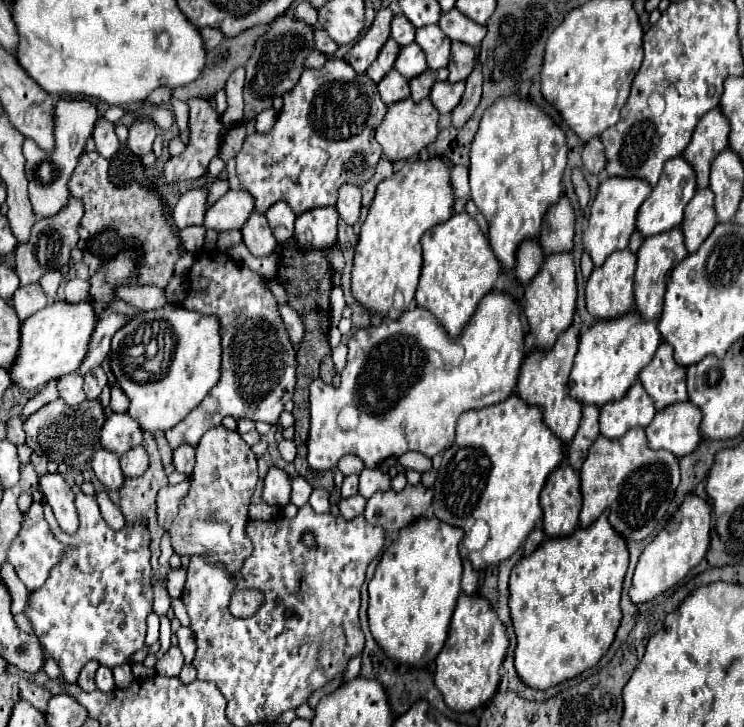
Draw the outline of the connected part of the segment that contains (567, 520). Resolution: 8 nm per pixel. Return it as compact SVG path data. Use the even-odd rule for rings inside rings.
M568 464L558 466L540 494L544 510L544 532L548 538L570 536L578 528L578 514L582 506L580 476Z

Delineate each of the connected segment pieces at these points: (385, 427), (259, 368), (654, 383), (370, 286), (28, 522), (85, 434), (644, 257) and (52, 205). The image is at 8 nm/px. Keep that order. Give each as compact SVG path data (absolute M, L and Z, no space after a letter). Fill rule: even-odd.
M502 292L486 294L462 334L452 340L452 346L446 346L446 360L438 350L422 348L416 328L422 312L426 310L414 306L398 320L384 318L378 328L360 328L348 340L348 358L344 370L340 372L338 386L328 386L322 378L316 378L310 384L310 434L306 446L308 464L314 470L332 470L346 454L360 456L366 468L376 468L382 460L402 456L408 450L418 450L432 458L452 446L460 414L504 402L510 394L514 394L518 370L524 360L524 328L520 322L520 308L512 298ZM458 342L464 348L460 358L454 354Z
M206 250L196 252L194 264L184 278L188 294L182 300L182 306L200 314L212 314L220 320L222 374L198 408L166 432L170 448L178 448L182 444L198 446L204 432L220 426L226 416L276 424L284 404L294 394L296 352L290 344L278 312L278 302L270 292L266 278L238 264L226 252L220 254Z
M662 342L650 364L646 364L638 374L638 380L646 388L648 396L654 400L654 406L658 410L688 400L686 368L678 366L672 354L674 354L672 346Z
M430 158L426 162L410 160L402 170L378 184L352 260L352 296L366 310L388 316L394 312L394 294L396 306L402 310L412 304L422 270L420 238L426 230L452 216L452 204L454 194L450 186L450 168L440 158Z
M32 504L30 510L26 512L20 536L12 542L12 548L8 550L8 562L16 568L18 578L28 586L28 590L36 590L46 582L50 570L56 566L60 556L62 556L62 544L56 540L48 522L44 520L42 504Z
M62 398L44 404L38 412L24 420L26 444L42 458L54 462L66 462L68 466L80 466L90 460L92 452L100 444L100 428L106 420L100 400L90 400L80 406L68 406Z
M680 228L650 236L644 240L642 248L638 250L638 284L634 284L634 306L644 316L644 320L656 320L662 314L662 302L664 302L664 292L666 292L666 278L668 272L680 264L680 260L686 256L684 248L684 234Z
M58 100L54 104L54 116L56 116L56 148L52 152L46 152L38 148L32 140L24 140L24 158L26 158L26 178L28 178L28 194L32 208L38 218L54 216L64 208L64 202L68 202L68 180L78 164L80 154L84 152L86 140L92 134L92 128L96 124L98 112L92 102L88 100Z

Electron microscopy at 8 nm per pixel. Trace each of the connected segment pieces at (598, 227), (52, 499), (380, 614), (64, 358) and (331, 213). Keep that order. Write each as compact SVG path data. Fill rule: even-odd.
M606 178L596 194L596 200L590 208L590 224L588 230L582 236L584 250L590 254L594 266L604 264L604 260L616 252L628 248L630 234L636 230L636 214L640 204L648 198L652 192L650 184L644 184L644 180L636 178Z
M42 474L40 476L40 490L44 492L48 504L54 510L54 516L60 524L60 528L66 534L74 534L80 526L76 506L74 506L74 492L66 484L66 480L60 474Z
M420 518L416 524L410 524L404 528L398 536L398 540L392 542L392 546L382 554L374 578L368 584L370 604L368 604L368 620L370 620L370 632L378 646L386 652L388 658L398 660L408 666L426 666L432 662L448 632L448 624L456 606L456 600L460 596L460 576L462 576L462 558L458 552L458 544L462 542L464 532L460 528L454 528L450 524L444 524L436 518Z
M52 302L20 324L20 350L10 368L10 380L24 390L36 390L52 378L78 372L88 352L88 342L96 326L96 314L90 302Z
M320 206L296 218L296 244L304 250L326 250L336 244L338 212L334 206Z

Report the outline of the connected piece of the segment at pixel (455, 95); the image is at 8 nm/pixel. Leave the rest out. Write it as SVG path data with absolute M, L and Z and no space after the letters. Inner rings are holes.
M436 82L430 92L430 100L436 104L440 114L450 114L460 104L462 94L464 94L464 82L456 82L456 84Z

